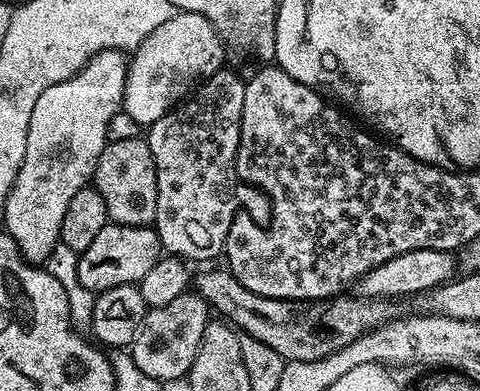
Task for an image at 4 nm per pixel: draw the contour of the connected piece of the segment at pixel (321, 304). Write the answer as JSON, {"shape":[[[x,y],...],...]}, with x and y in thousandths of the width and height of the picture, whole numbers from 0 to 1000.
{"shape":[[[471,683],[440,688],[433,698],[408,696],[402,739],[431,767],[446,798],[448,790],[456,798],[450,803],[458,813],[485,826],[488,839],[513,859],[544,867],[544,877],[569,887],[569,898],[577,898],[592,926],[677,918],[710,898],[710,887],[727,887],[727,877],[752,867],[752,857],[771,841],[788,841],[804,821],[825,818],[827,811],[825,772],[815,765],[698,754],[671,770],[596,770],[535,754],[504,729]]]}

